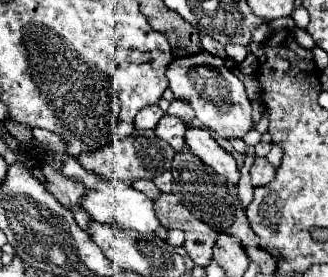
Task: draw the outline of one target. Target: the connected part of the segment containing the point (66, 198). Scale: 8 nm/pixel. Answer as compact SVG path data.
M41 164L41 170L43 174L47 176L47 190L67 208L73 208L73 206L79 206L79 198L83 196L83 186L71 182L69 178L63 178L61 174L55 174L55 170L51 170L51 166L45 166Z

